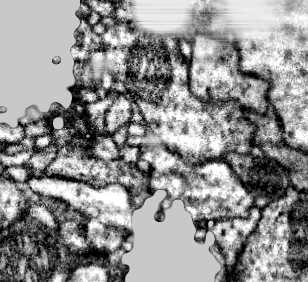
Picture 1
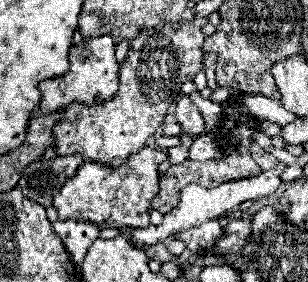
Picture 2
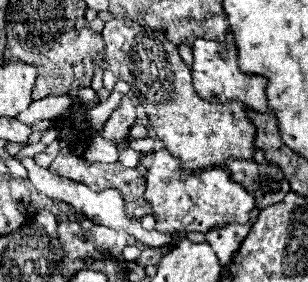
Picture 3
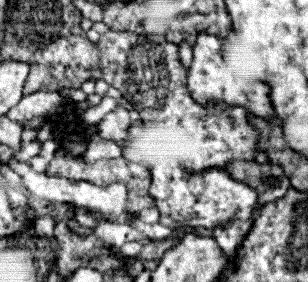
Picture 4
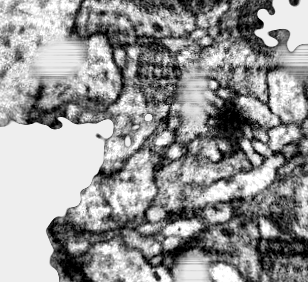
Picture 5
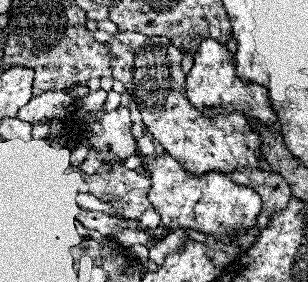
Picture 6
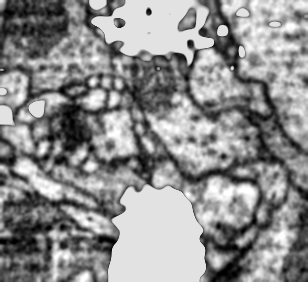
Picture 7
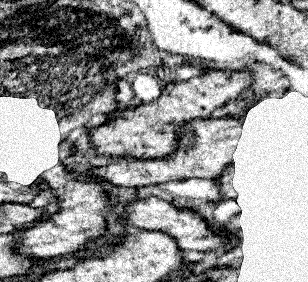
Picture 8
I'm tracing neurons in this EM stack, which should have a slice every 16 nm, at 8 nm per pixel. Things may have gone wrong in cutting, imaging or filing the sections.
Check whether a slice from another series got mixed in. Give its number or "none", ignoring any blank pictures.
8

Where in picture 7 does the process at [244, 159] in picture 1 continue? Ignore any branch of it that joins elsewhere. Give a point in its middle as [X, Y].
[274, 178]

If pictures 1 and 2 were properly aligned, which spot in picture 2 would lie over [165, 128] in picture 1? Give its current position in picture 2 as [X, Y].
[142, 128]

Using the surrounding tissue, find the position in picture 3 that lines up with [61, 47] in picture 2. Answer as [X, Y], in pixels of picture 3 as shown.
[245, 44]

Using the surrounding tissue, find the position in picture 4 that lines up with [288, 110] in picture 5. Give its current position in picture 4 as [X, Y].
[1, 101]

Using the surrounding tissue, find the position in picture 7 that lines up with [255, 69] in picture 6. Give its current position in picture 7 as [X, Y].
[256, 68]

